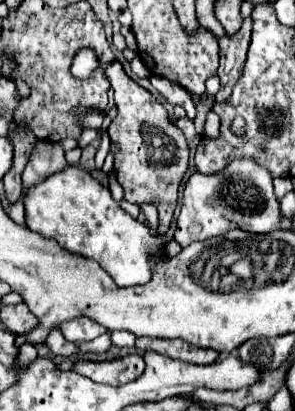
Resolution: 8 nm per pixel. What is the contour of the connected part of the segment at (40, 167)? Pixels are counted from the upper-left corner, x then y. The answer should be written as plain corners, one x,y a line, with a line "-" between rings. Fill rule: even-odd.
39,139
31,149
29,163
23,171
23,187
35,185
37,181
43,181
45,177
49,177
49,173
61,171
67,165
63,153
65,151
57,143

